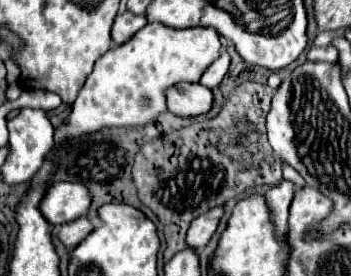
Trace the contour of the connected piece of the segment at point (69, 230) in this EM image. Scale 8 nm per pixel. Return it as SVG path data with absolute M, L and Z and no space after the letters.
M84 216L84 218L78 218L78 220L74 220L74 222L66 222L66 224L58 226L58 228L56 228L56 236L62 240L62 244L64 244L68 250L72 250L72 248L76 248L92 230L94 230L92 222Z

